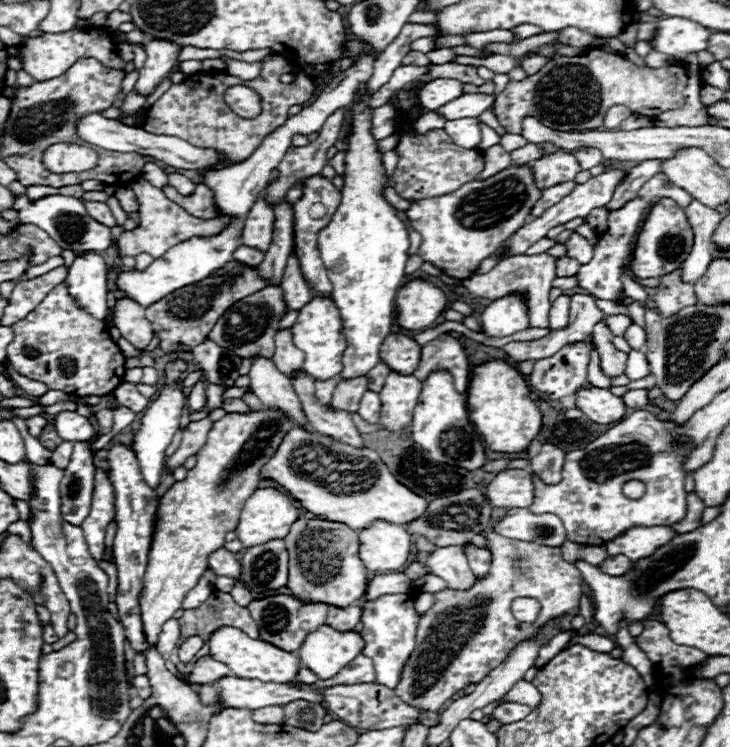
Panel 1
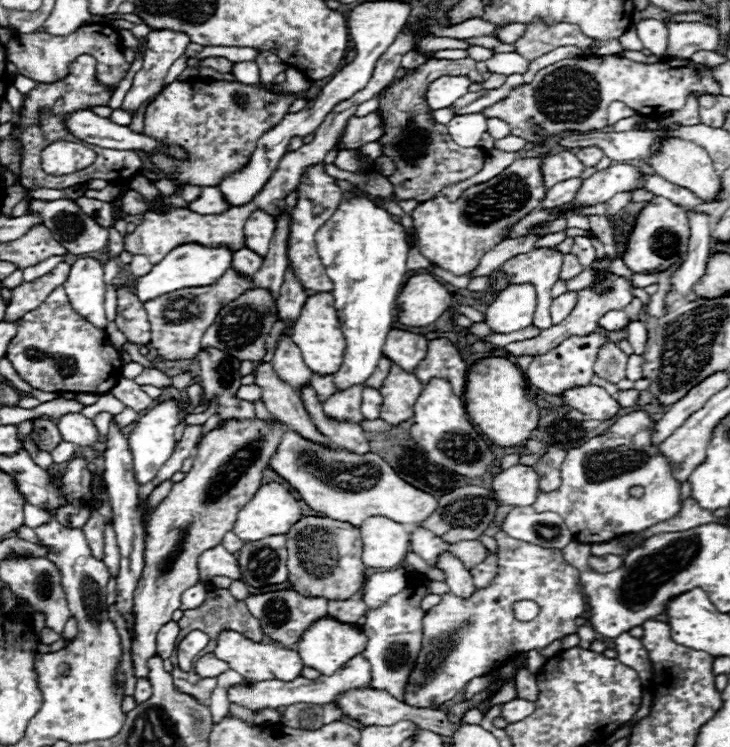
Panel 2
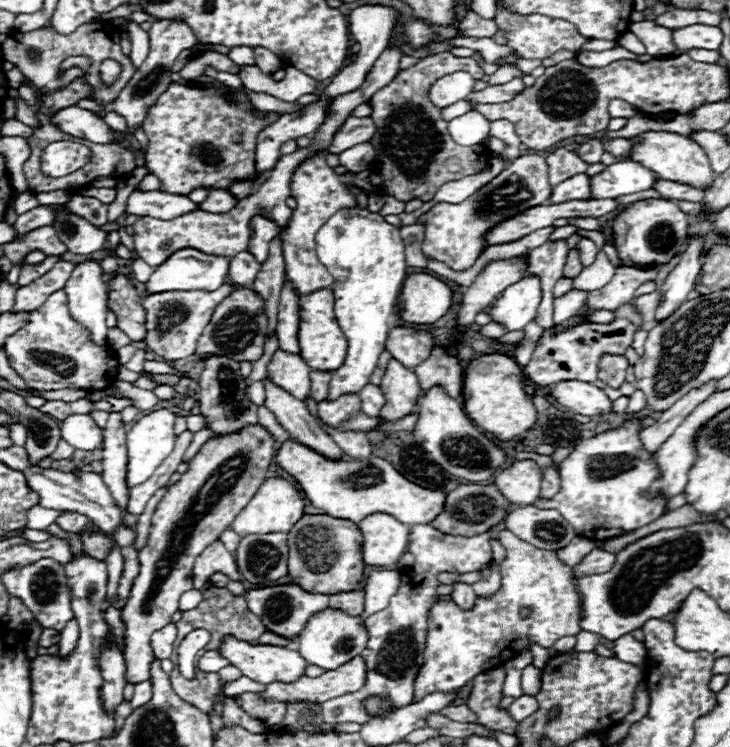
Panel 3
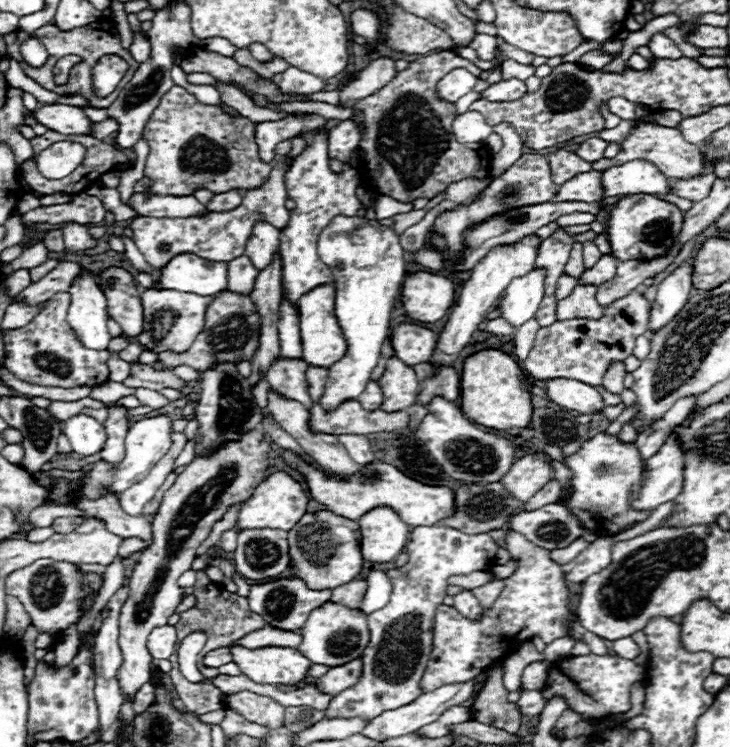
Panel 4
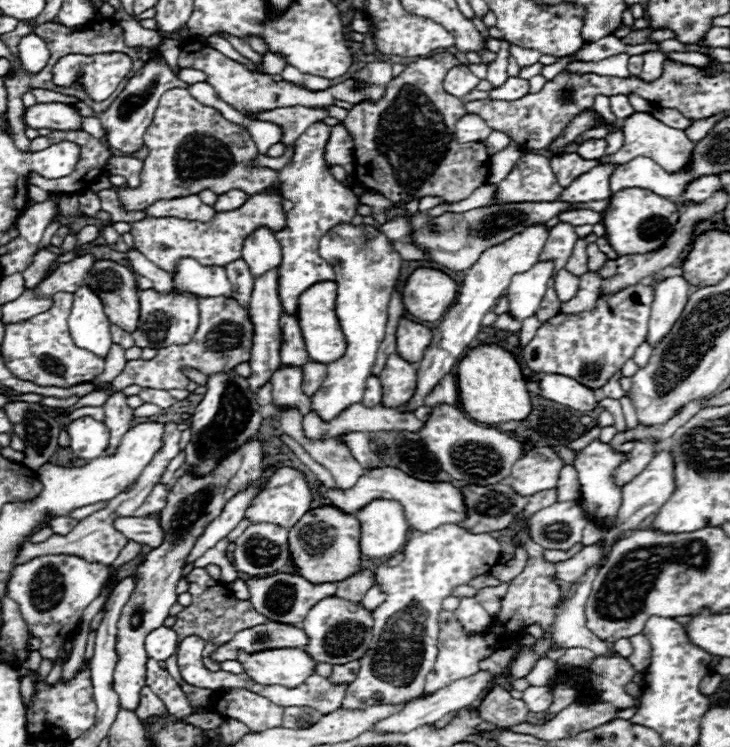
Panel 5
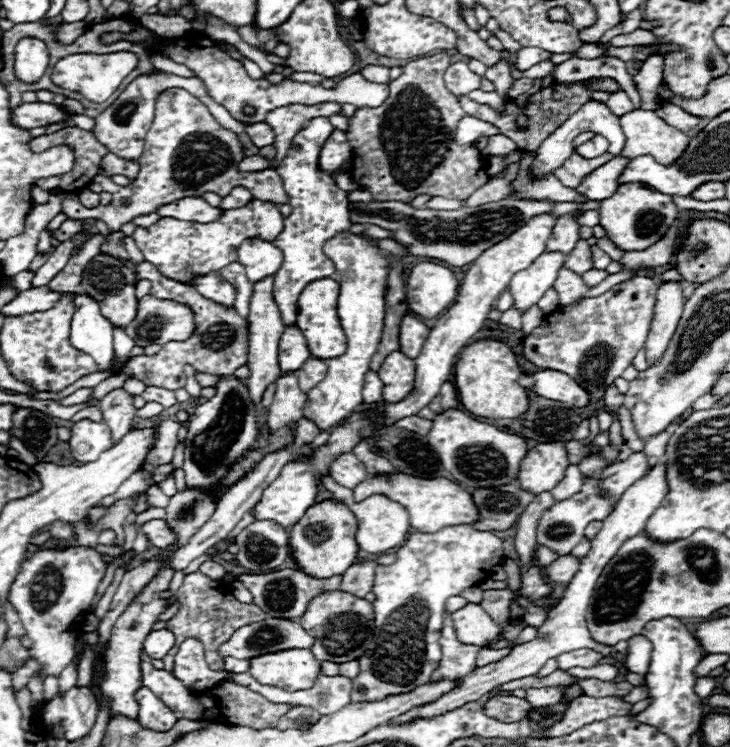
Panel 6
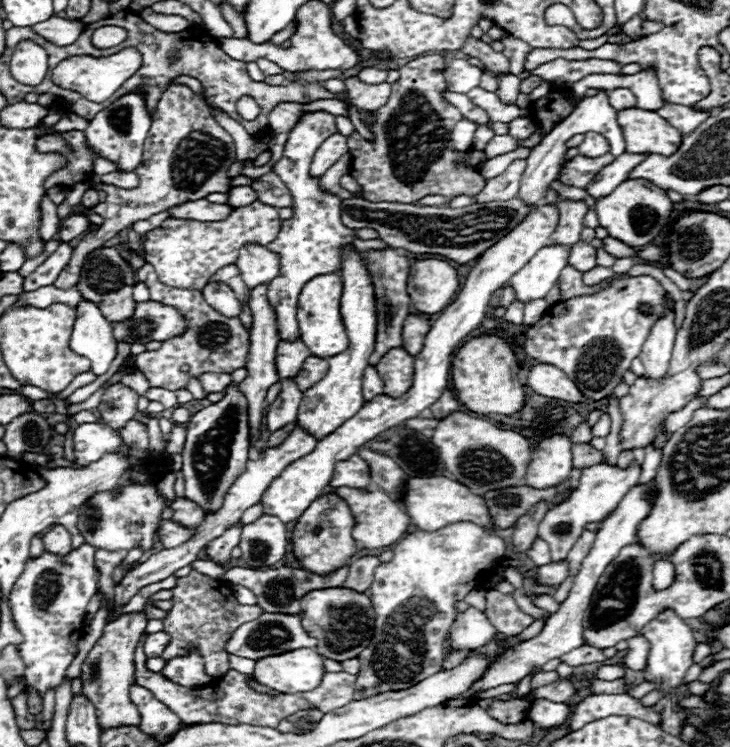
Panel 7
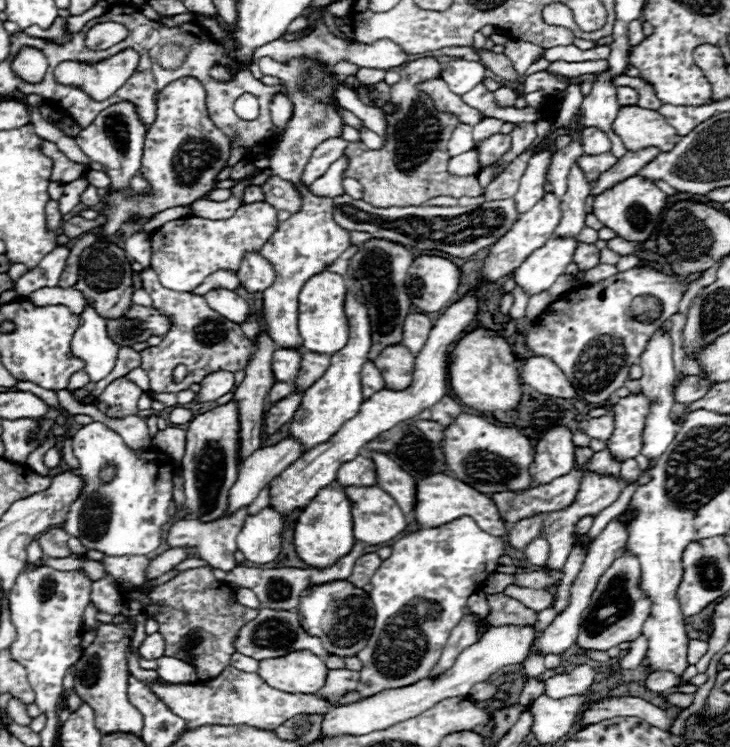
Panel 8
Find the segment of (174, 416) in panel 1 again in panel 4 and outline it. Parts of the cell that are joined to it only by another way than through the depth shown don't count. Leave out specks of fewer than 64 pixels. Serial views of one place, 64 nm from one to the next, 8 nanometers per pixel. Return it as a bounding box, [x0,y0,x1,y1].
[84,414,172,498]

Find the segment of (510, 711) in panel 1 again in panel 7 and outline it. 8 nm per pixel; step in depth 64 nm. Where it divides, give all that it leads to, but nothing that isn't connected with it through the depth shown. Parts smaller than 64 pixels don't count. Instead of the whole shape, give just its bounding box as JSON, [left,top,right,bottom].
[532,680,576,702]

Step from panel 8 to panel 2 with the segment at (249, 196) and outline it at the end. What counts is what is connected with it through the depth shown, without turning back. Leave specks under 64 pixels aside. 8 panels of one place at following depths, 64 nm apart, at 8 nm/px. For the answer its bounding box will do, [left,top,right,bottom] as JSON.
[188,186,228,214]

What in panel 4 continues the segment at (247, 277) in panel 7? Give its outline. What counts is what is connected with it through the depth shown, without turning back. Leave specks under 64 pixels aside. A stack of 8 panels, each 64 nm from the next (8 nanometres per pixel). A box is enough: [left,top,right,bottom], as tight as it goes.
[244,222,280,270]

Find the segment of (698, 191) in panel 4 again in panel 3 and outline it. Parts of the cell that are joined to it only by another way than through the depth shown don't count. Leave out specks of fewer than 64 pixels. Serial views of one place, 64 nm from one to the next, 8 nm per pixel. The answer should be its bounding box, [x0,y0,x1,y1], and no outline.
[656,180,704,202]

